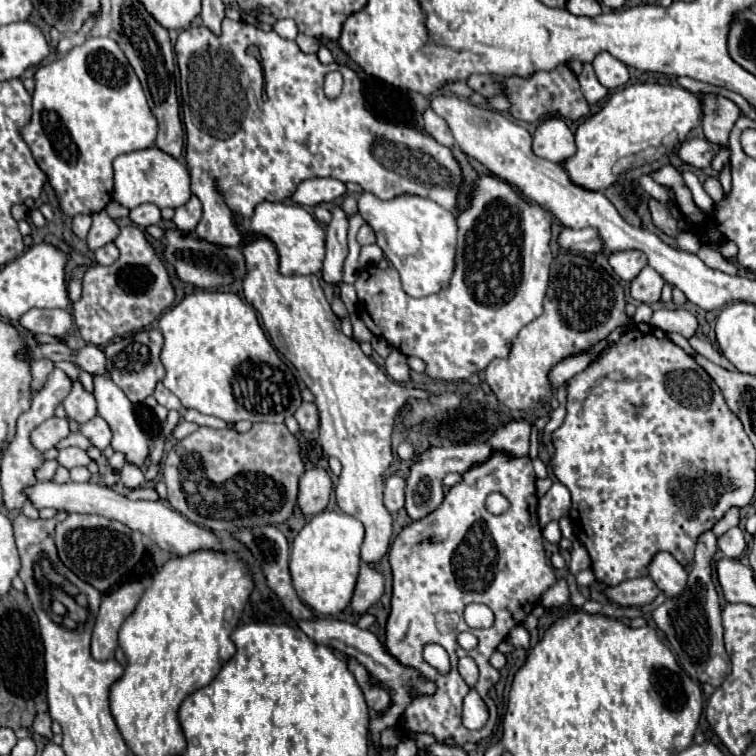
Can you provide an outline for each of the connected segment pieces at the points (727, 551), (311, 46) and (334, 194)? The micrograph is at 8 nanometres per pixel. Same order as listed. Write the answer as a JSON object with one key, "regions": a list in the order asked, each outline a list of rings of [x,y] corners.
{"regions":[[[[731,527],[727,533],[717,537],[717,545],[729,559],[739,559],[739,555],[745,551],[745,539],[743,531],[739,527]]],[[[299,33],[299,35],[297,35],[297,45],[299,45],[299,49],[301,49],[303,53],[317,53],[317,49],[319,49],[319,39],[307,37],[307,35]]],[[[331,177],[307,179],[295,187],[291,201],[303,207],[315,207],[321,203],[331,203],[341,195],[345,195],[345,185],[337,179],[331,179]]]]}

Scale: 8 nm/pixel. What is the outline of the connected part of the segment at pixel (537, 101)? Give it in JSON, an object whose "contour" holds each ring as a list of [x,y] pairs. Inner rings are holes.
{"contour":[[[569,63],[557,65],[553,71],[535,71],[529,77],[509,75],[501,81],[501,93],[509,101],[509,115],[521,121],[539,121],[549,115],[569,117],[577,121],[589,111],[589,105],[581,95],[577,75],[569,69]]]}

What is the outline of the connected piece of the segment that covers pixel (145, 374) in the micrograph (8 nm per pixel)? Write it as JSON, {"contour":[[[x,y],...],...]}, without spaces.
{"contour":[[[145,329],[133,335],[125,335],[119,341],[109,343],[103,351],[107,355],[107,373],[109,377],[125,391],[131,403],[141,403],[149,395],[153,395],[155,385],[165,377],[165,369],[159,361],[159,353],[163,347],[163,337],[157,329]]]}

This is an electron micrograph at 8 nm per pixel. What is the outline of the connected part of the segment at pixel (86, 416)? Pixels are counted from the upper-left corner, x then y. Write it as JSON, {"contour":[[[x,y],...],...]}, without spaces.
{"contour":[[[73,381],[69,395],[63,401],[67,417],[75,419],[79,425],[93,419],[97,415],[97,403],[93,393],[89,393],[81,381]]]}

